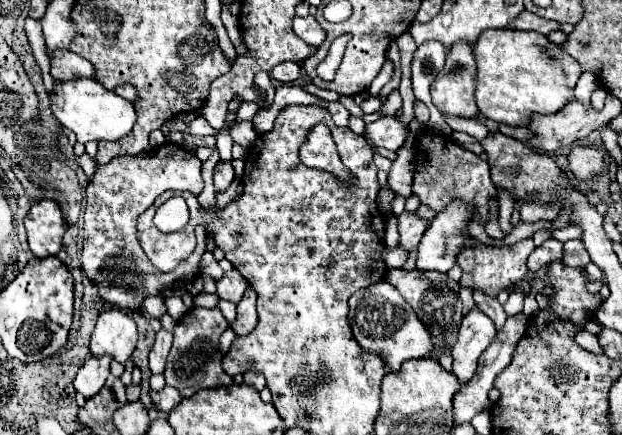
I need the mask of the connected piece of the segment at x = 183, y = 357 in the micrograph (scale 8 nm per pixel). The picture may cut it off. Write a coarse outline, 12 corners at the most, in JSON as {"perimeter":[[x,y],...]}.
{"perimeter":[[191,309],[173,331],[165,379],[183,397],[233,385],[221,369],[223,313]]}

